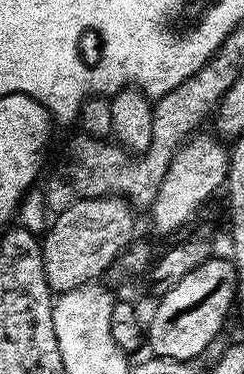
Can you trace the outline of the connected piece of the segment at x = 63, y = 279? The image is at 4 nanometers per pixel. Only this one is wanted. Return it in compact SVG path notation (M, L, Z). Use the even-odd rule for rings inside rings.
M110 195L107 199L84 199L75 205L71 205L66 211L60 212L50 222L48 231L41 239L41 252L43 253L43 273L47 273L47 285L54 293L70 291L76 287L82 287L85 283L100 280L101 274L112 263L120 260L126 247L134 242L133 235L134 208L126 203L119 195Z

